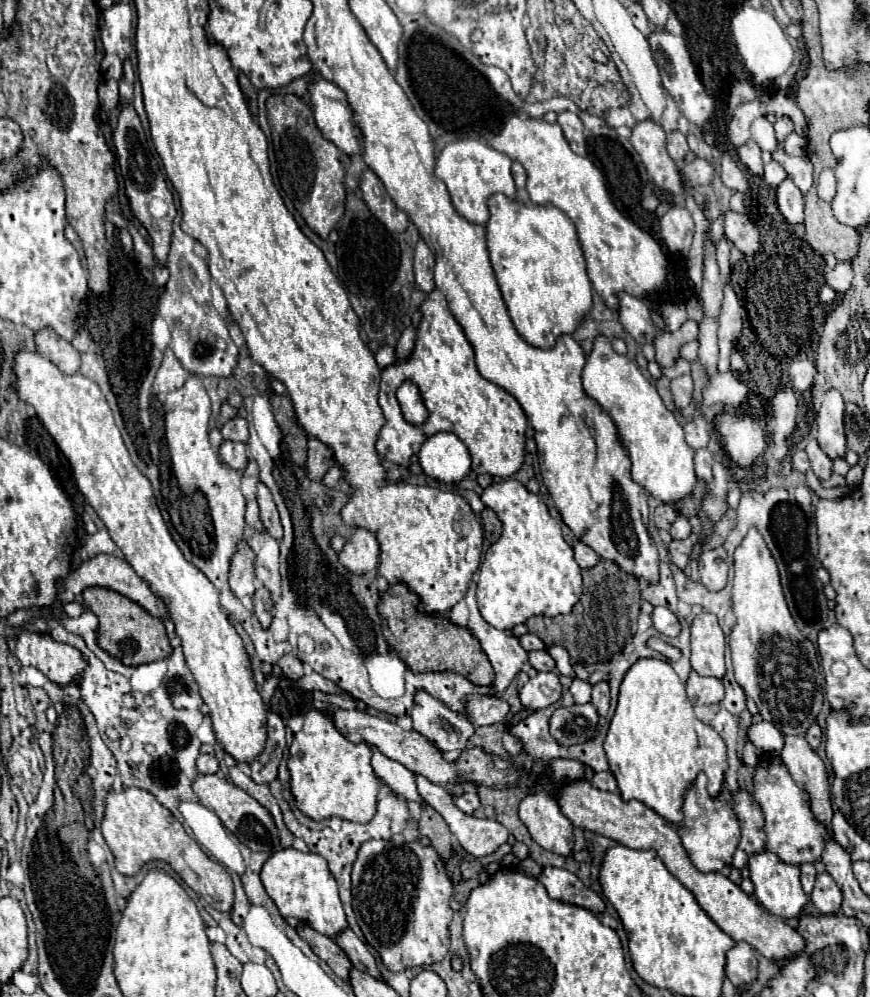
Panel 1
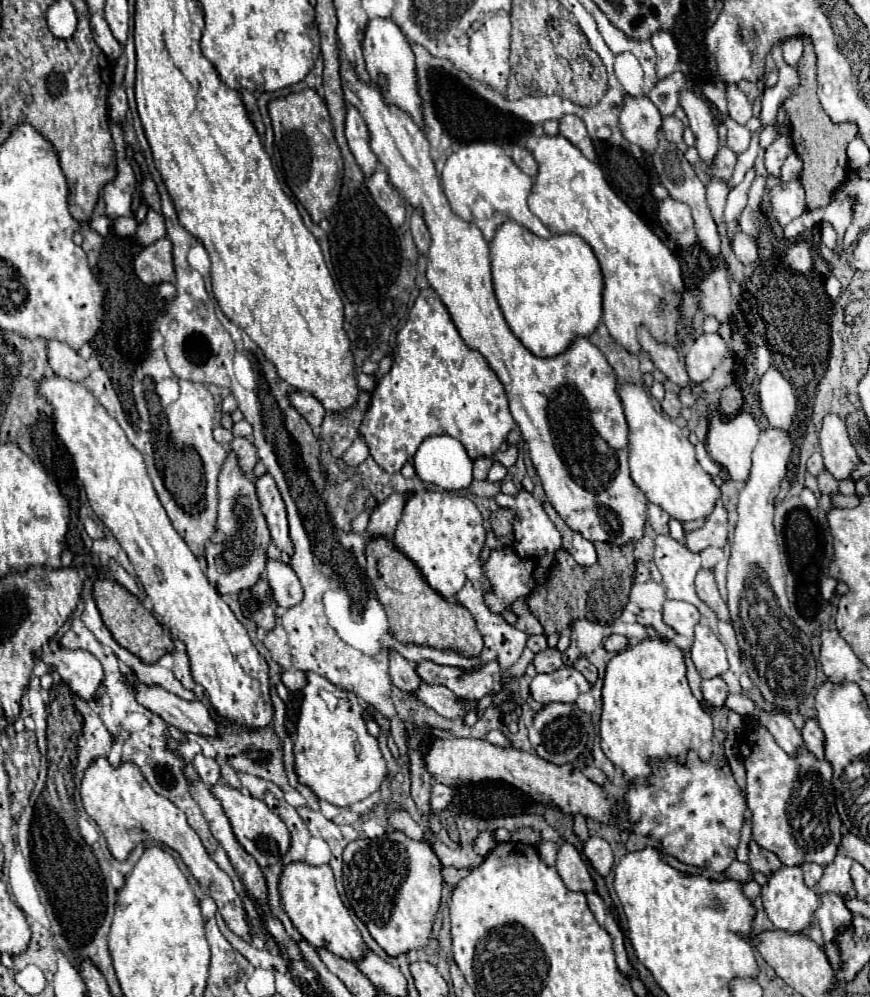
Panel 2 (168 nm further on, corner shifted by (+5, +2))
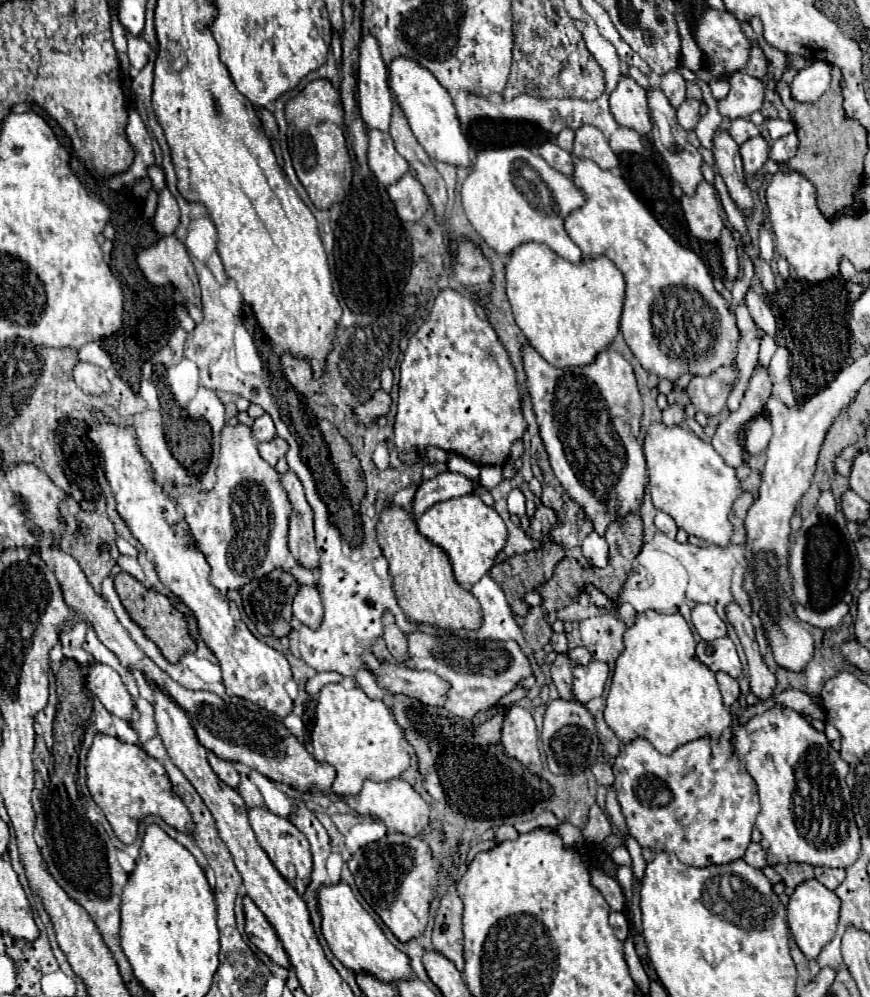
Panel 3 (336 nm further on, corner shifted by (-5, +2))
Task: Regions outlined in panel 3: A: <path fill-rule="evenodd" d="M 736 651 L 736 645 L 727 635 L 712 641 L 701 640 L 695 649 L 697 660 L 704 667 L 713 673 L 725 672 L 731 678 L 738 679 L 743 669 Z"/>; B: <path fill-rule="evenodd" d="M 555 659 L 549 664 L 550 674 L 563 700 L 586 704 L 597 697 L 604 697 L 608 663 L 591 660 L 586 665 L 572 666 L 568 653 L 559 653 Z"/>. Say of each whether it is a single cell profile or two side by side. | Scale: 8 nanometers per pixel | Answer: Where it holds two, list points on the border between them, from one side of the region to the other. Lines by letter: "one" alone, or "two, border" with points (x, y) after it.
A: one
B: two, border (573, 666), (571, 669), (572, 679), (570, 688), (575, 700)

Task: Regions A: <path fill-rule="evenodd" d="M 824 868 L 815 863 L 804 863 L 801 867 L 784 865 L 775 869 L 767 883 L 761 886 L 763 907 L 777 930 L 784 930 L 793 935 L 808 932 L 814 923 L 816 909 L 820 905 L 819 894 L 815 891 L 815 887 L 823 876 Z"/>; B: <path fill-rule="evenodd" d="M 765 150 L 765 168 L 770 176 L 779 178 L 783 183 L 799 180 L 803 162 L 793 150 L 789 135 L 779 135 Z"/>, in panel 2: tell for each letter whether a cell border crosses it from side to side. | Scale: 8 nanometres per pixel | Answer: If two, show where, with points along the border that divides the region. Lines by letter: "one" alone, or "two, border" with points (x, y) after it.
A: two, border (801, 867), (803, 881), (814, 889)
B: two, border (794, 152), (782, 162), (779, 168), (779, 177)

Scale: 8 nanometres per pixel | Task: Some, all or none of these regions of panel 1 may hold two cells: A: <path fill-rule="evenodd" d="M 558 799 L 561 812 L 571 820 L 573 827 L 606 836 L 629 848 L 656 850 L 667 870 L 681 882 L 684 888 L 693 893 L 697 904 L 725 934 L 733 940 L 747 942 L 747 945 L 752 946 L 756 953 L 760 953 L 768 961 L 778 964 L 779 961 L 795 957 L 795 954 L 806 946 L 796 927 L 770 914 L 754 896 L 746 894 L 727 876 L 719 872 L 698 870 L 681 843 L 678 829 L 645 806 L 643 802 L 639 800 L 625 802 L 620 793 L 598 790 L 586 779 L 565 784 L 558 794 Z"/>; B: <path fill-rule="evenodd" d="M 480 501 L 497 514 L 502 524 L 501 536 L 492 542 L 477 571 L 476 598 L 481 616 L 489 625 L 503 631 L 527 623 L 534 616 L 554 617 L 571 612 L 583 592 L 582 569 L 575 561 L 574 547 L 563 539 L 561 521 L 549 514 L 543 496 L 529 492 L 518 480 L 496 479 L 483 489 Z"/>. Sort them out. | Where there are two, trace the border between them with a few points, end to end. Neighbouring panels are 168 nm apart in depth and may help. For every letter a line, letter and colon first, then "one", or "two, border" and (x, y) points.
A: one
B: one

